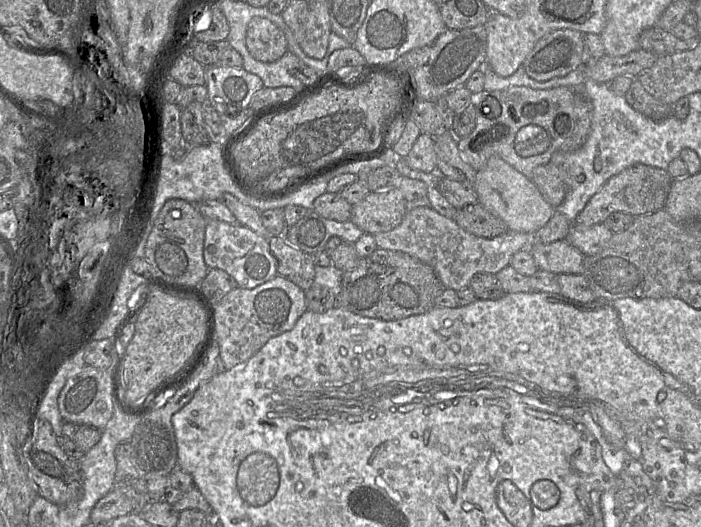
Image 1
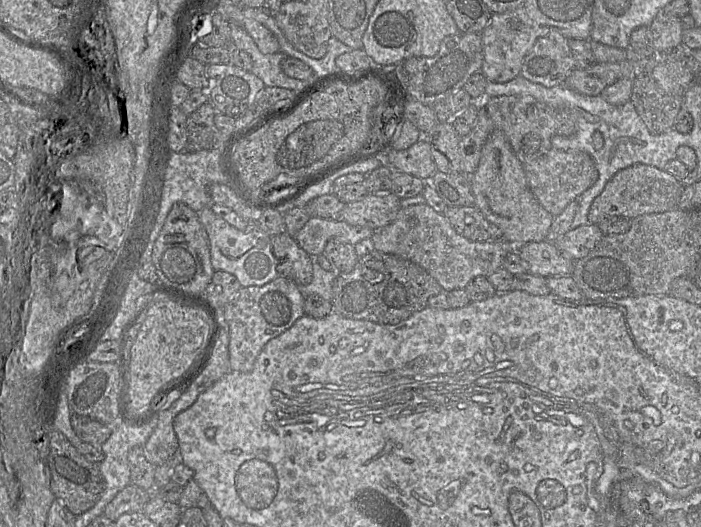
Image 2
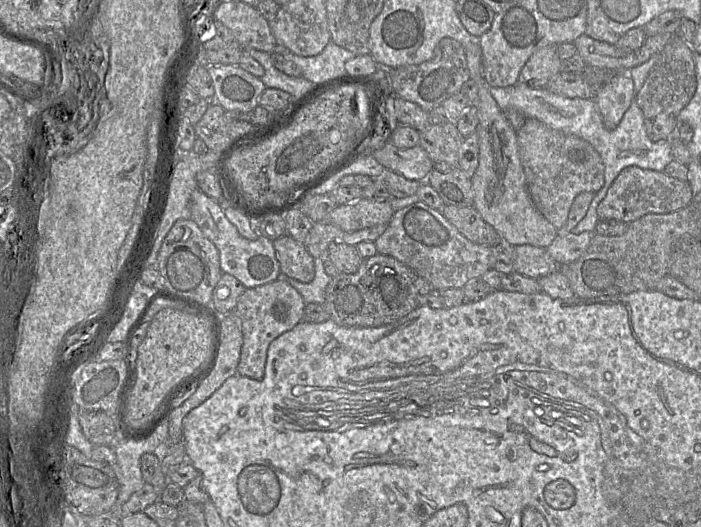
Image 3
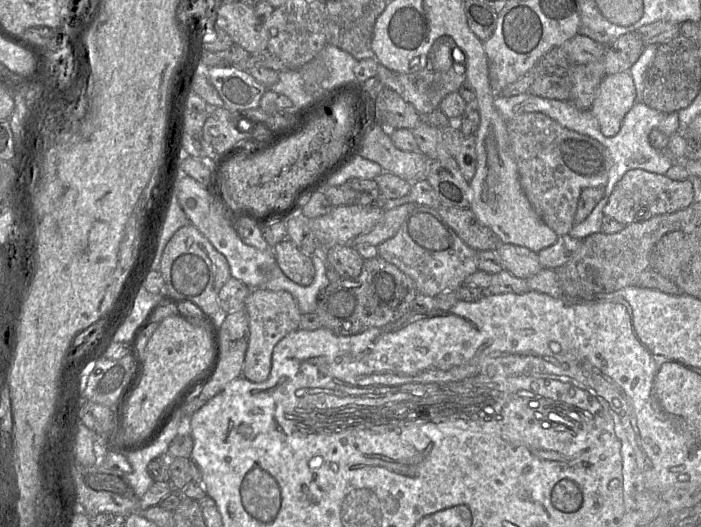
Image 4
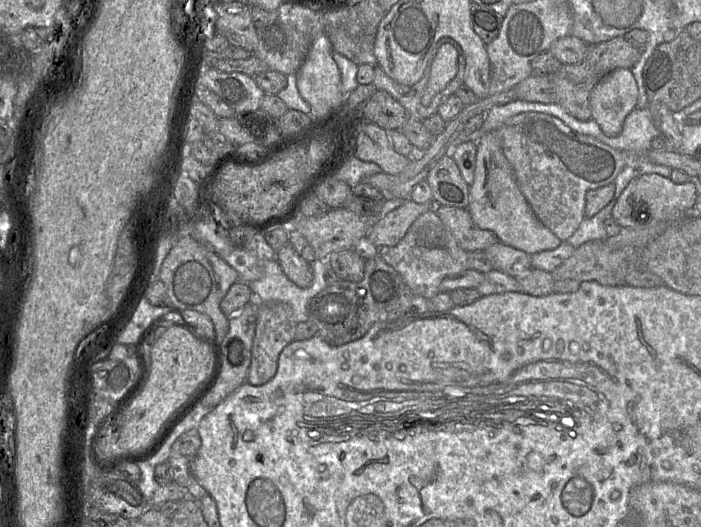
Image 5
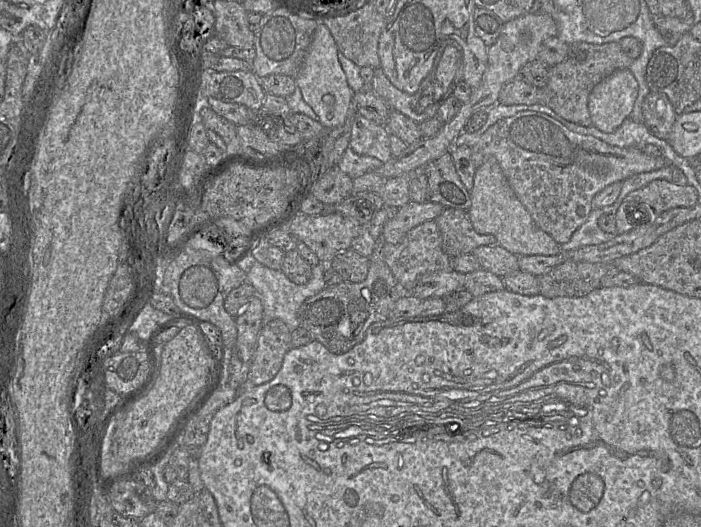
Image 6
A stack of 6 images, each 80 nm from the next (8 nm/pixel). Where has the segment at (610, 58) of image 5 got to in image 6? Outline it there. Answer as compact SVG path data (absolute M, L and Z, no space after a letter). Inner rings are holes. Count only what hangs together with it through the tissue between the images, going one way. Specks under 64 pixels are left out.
M575 42L569 45L565 59L549 68L548 81L544 87L544 101L564 119L581 126L592 125L588 98L593 88L606 76L618 69L629 69L634 60L620 48L618 42L592 44Z

